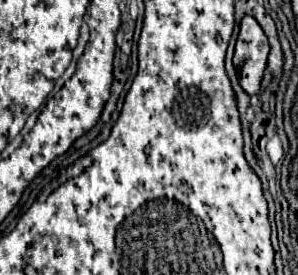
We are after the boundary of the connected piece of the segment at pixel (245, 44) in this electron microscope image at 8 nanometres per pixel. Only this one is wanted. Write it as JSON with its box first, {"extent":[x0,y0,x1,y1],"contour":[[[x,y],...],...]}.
{"extent":[233,17,269,95],"contour":[[[245,17],[241,21],[241,31],[237,37],[233,65],[239,73],[239,83],[247,95],[257,95],[263,71],[267,67],[269,43],[253,17]]]}

